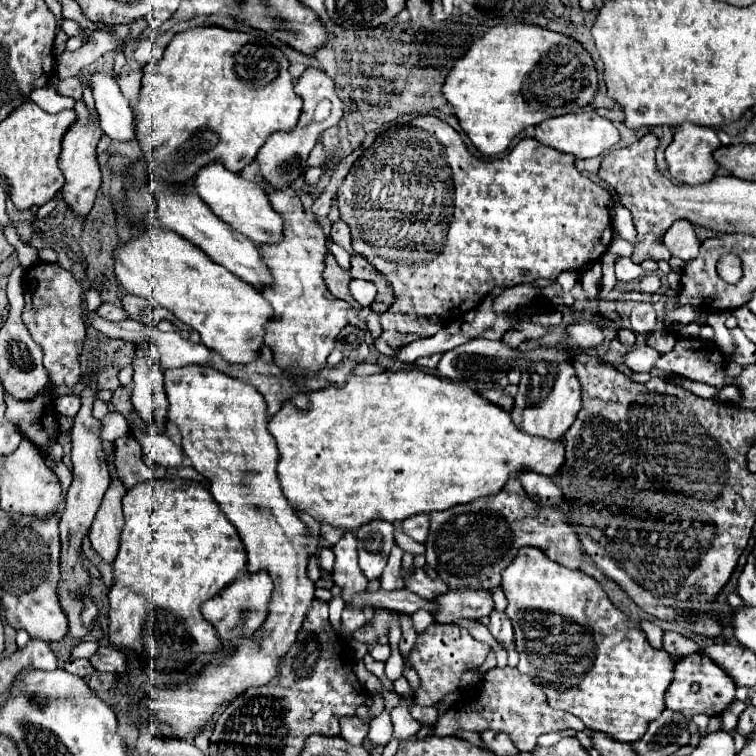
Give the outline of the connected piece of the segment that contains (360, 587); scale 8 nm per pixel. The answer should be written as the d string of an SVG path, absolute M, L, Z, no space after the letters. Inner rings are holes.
M344 531L342 539L330 547L334 551L334 583L342 587L342 599L348 603L356 593L362 593L368 585L358 567L356 553L356 533Z

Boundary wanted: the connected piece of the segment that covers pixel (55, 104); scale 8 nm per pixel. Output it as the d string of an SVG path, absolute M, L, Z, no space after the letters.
M46 85L46 87L34 89L30 99L36 105L40 105L44 111L48 111L48 113L58 113L62 109L74 109L74 103L76 103L72 97L60 95L54 85Z

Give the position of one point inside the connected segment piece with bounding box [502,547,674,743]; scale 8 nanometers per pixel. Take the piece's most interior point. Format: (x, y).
(602, 670)

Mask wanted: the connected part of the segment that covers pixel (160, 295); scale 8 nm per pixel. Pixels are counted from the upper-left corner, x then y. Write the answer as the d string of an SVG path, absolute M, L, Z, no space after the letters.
M152 231L134 237L116 249L116 277L120 285L140 297L156 299L170 309L176 319L200 333L202 343L236 365L248 365L260 357L264 347L266 323L272 319L272 307L260 291L248 287L236 275L216 265L202 249L184 241L172 231Z

